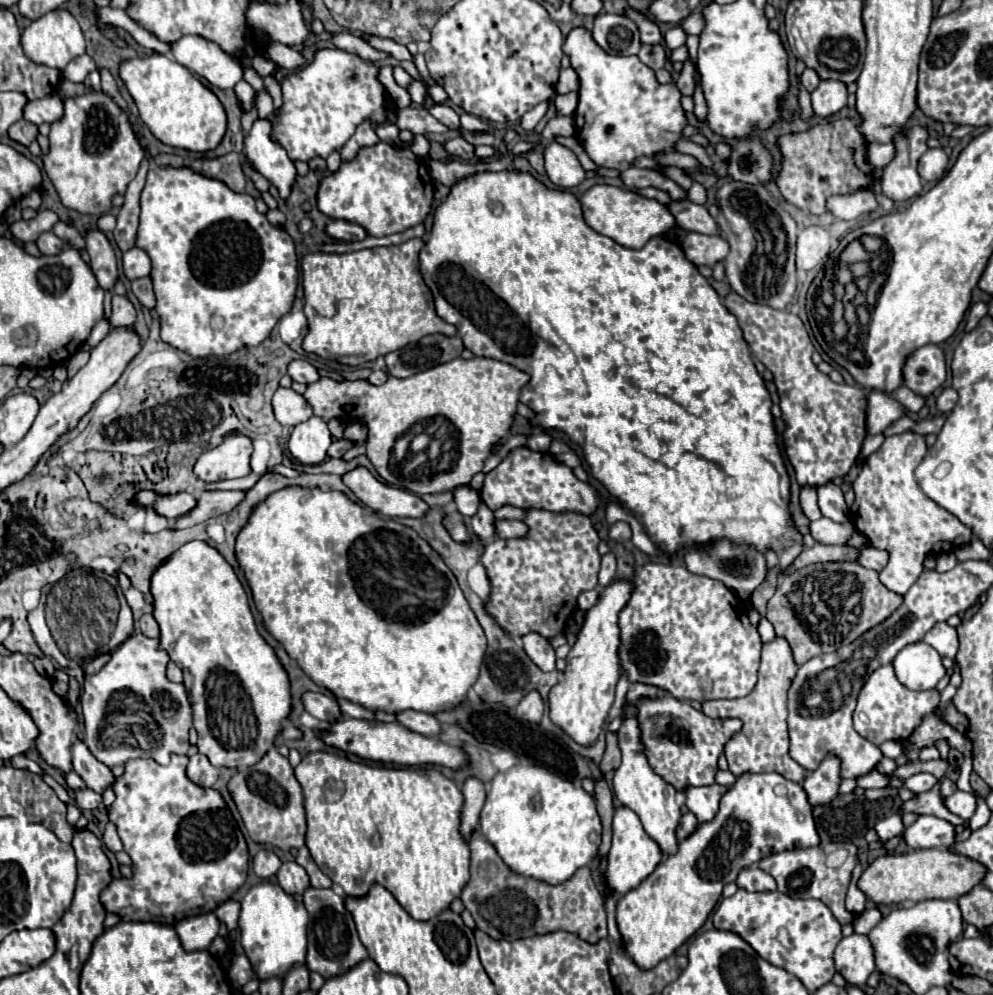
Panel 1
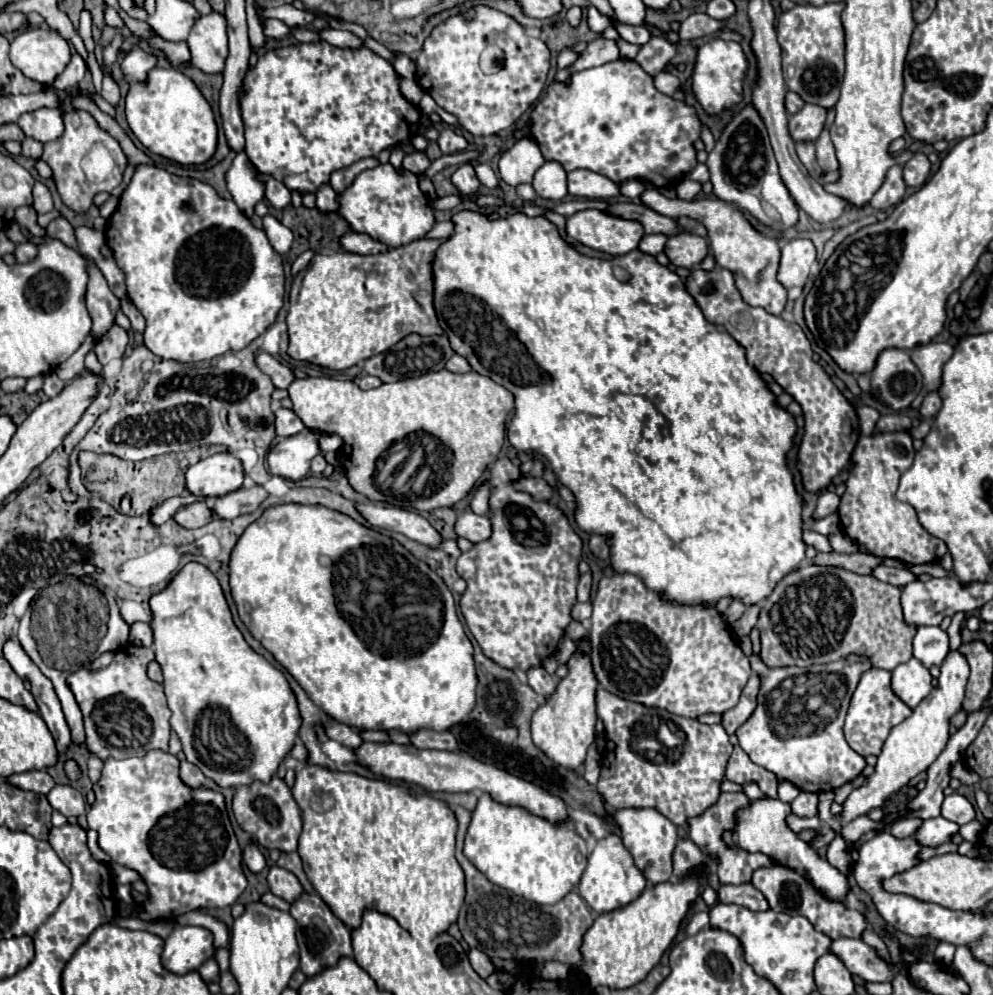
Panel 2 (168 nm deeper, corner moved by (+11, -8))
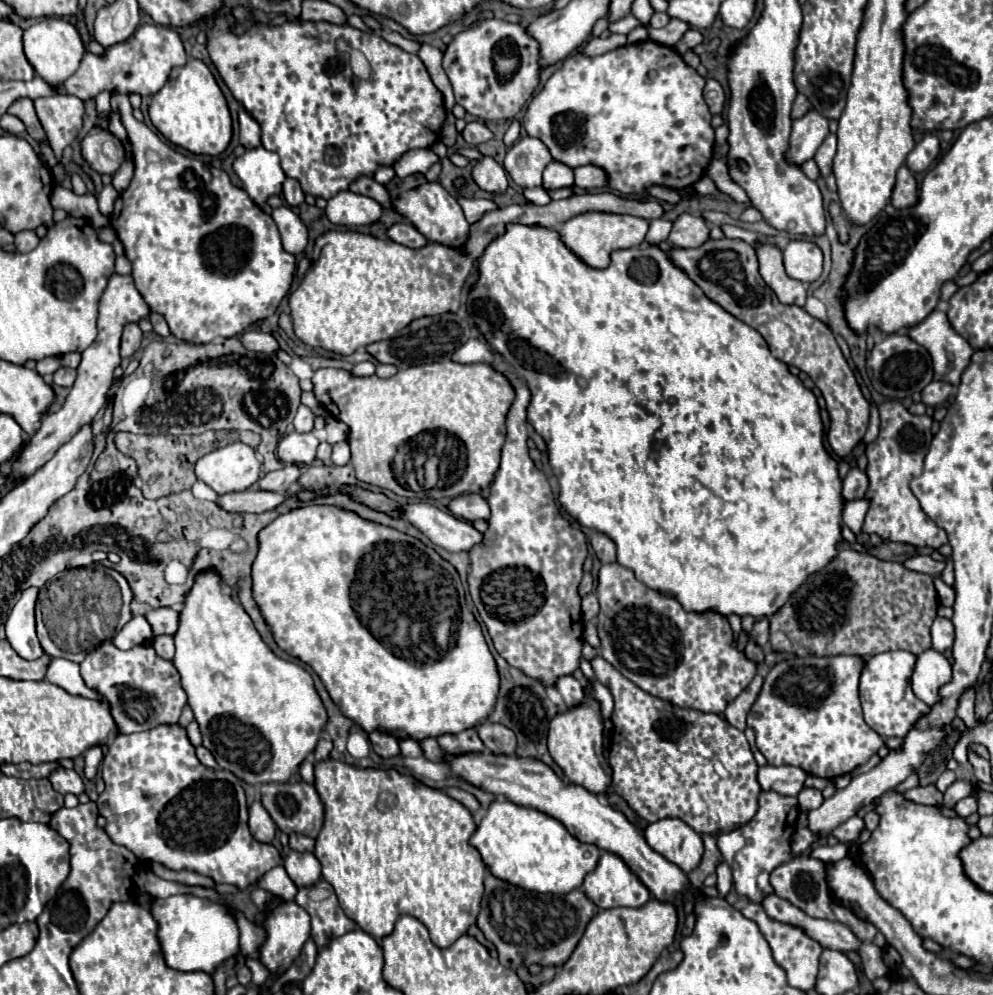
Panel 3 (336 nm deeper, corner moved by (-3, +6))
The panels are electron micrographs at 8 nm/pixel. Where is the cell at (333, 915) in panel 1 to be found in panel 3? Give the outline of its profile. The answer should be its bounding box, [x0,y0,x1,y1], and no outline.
[294,879,358,949]

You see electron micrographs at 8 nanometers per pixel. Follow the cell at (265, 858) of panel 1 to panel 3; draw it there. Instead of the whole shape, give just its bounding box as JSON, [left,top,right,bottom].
[250,801,276,843]

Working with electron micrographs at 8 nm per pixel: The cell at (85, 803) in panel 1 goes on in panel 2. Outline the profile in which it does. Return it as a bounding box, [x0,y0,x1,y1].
[48,785,86,815]

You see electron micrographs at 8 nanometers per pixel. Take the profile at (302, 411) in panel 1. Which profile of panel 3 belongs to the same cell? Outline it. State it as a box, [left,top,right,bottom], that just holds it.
[294,405,314,433]

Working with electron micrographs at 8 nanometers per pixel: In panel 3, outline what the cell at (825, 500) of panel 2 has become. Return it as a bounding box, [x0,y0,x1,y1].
[842,467,868,501]

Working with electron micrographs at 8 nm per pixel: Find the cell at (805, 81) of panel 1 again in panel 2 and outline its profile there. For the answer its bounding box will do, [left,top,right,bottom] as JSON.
[784,93,804,115]

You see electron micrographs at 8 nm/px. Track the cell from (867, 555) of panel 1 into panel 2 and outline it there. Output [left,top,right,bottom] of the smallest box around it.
[872,565,916,587]

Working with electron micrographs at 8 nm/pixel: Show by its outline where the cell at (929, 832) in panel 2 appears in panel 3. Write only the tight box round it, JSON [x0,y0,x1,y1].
[954,797,976,819]

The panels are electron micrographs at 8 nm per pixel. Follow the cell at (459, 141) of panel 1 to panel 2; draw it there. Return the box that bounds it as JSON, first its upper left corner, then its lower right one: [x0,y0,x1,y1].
[452,163,480,197]

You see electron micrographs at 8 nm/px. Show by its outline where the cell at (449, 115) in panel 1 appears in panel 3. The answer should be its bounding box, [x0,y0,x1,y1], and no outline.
[462,121,492,145]

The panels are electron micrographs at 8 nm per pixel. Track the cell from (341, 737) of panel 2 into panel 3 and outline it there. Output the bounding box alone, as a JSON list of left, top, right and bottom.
[370,731,400,757]

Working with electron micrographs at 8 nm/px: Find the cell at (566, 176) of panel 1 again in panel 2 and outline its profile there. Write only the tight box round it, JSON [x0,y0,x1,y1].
[532,161,568,201]

